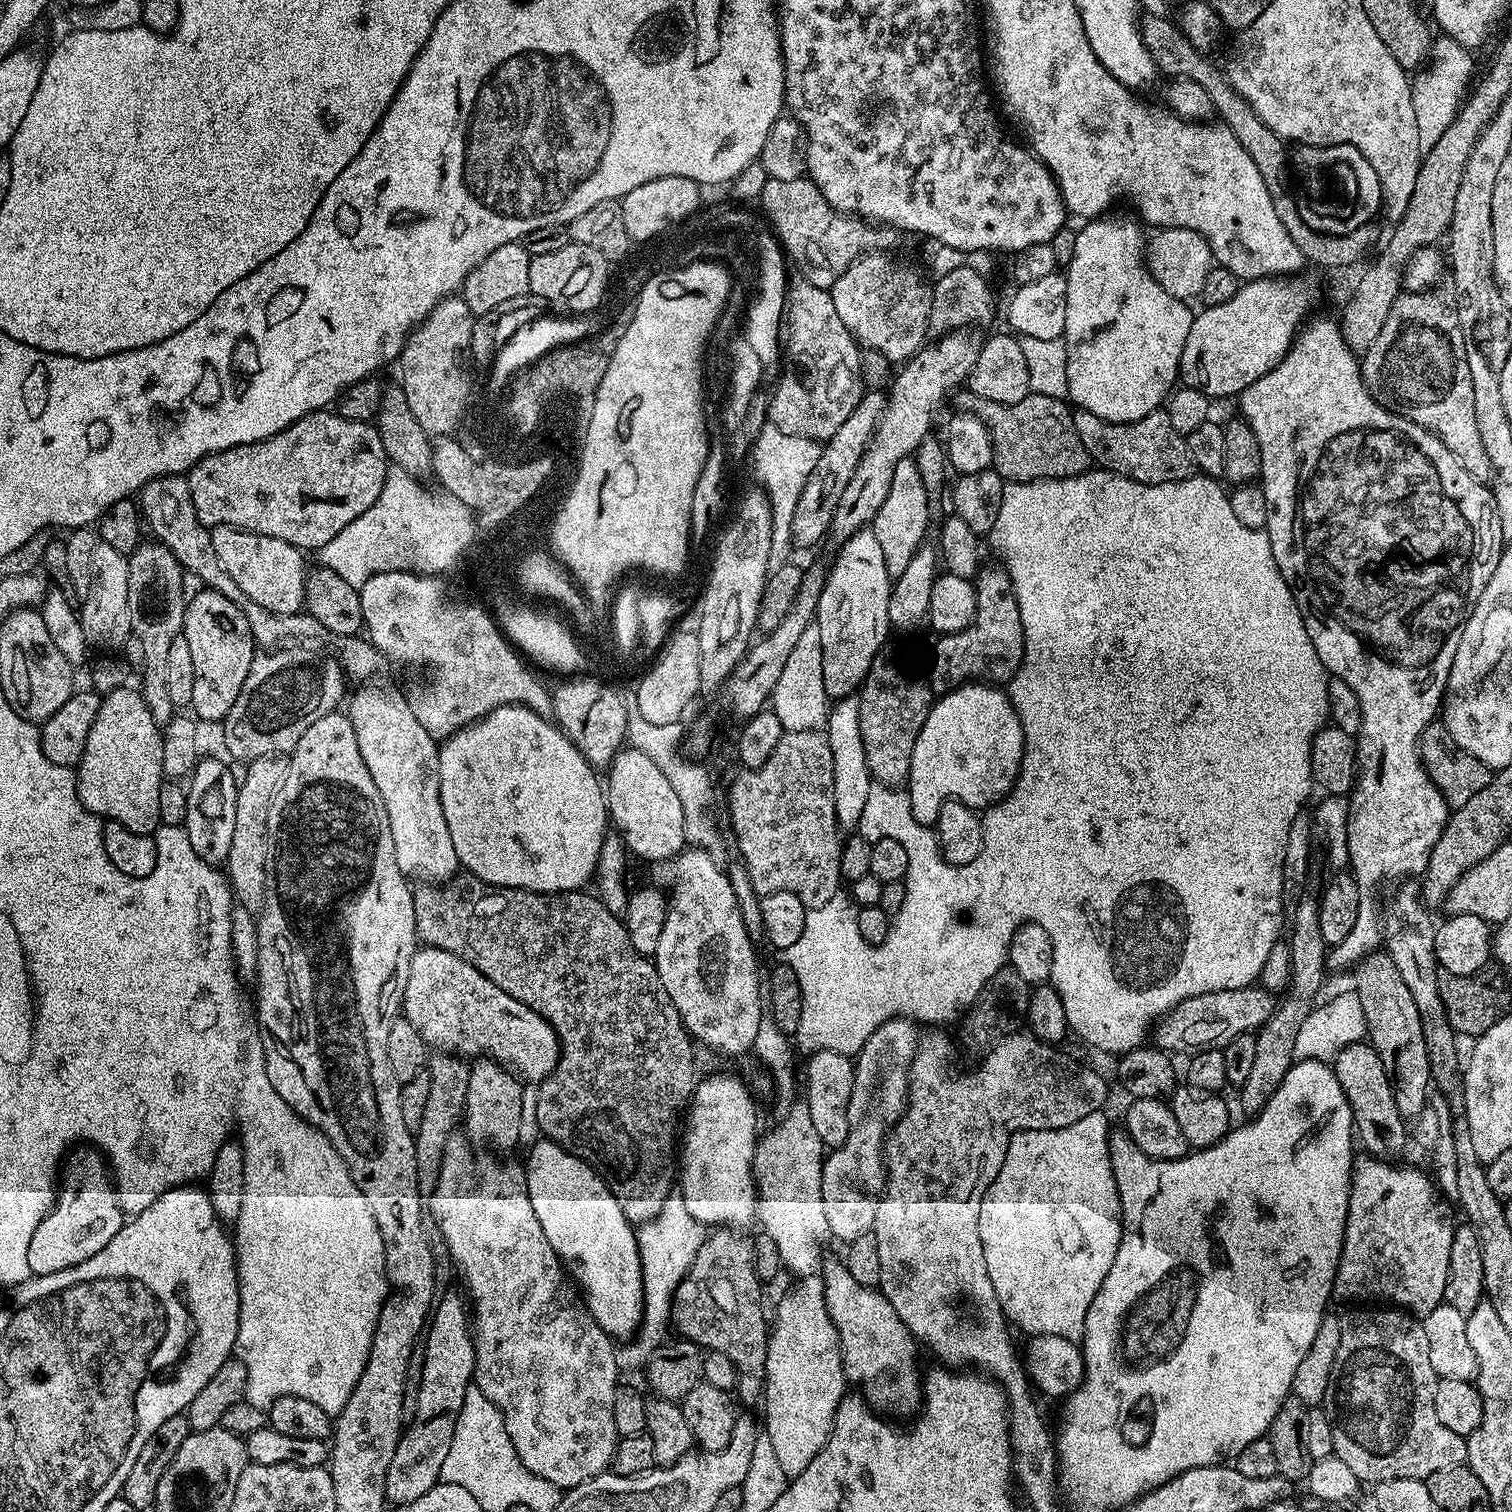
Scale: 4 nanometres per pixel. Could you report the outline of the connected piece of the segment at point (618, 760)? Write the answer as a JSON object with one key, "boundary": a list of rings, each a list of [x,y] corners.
{"boundary":[[[625,746],[608,765],[606,775],[608,815],[627,851],[644,860],[675,861],[686,848],[682,805],[657,763],[640,750]]]}

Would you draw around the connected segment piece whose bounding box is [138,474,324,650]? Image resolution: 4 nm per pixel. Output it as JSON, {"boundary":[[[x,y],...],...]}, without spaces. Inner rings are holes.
{"boundary":[[[187,475],[159,476],[150,482],[146,482],[138,493],[138,507],[142,513],[143,523],[153,532],[151,534],[157,541],[169,548],[174,558],[189,577],[200,576],[201,585],[215,590],[218,594],[226,594],[230,602],[234,602],[246,614],[250,624],[253,641],[263,649],[270,650],[287,645],[290,640],[298,638],[314,638],[323,635],[321,624],[307,612],[299,612],[294,615],[275,615],[238,590],[234,586],[234,578],[222,570],[218,562],[218,554],[214,554],[212,545],[212,533],[198,518],[194,510],[194,498],[190,498],[190,486]]]}

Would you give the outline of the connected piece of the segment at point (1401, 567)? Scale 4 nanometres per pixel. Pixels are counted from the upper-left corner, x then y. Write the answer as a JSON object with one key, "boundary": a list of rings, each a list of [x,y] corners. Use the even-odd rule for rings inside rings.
{"boundary":[[[1313,319],[1297,335],[1296,339],[1292,341],[1292,348],[1288,353],[1283,356],[1278,362],[1278,366],[1274,366],[1262,378],[1258,378],[1258,382],[1254,382],[1250,386],[1246,386],[1246,390],[1240,393],[1238,403],[1240,403],[1239,415],[1247,420],[1250,430],[1254,430],[1254,438],[1258,438],[1258,446],[1262,450],[1262,470],[1260,471],[1260,480],[1262,487],[1266,494],[1266,518],[1268,519],[1268,527],[1266,529],[1268,537],[1270,538],[1270,546],[1274,550],[1274,560],[1278,566],[1278,570],[1282,574],[1282,578],[1292,588],[1292,593],[1296,599],[1298,610],[1304,619],[1306,626],[1306,634],[1310,634],[1310,642],[1314,642],[1314,650],[1318,650],[1318,658],[1323,662],[1324,668],[1333,677],[1341,679],[1346,682],[1346,686],[1350,686],[1350,690],[1357,695],[1358,702],[1360,703],[1361,726],[1359,735],[1356,736],[1356,767],[1358,769],[1356,774],[1356,782],[1350,793],[1350,811],[1348,813],[1348,864],[1350,865],[1350,875],[1355,880],[1358,886],[1358,894],[1360,901],[1358,902],[1358,918],[1354,918],[1354,928],[1350,930],[1350,934],[1346,934],[1346,938],[1342,942],[1331,945],[1330,951],[1327,953],[1327,967],[1332,968],[1348,968],[1348,970],[1355,969],[1356,965],[1360,963],[1364,957],[1370,955],[1372,952],[1377,951],[1382,944],[1382,904],[1381,901],[1376,901],[1376,891],[1379,890],[1383,884],[1388,884],[1391,880],[1395,882],[1404,882],[1409,878],[1419,877],[1428,865],[1428,859],[1432,853],[1432,847],[1438,842],[1438,838],[1442,834],[1442,830],[1446,826],[1450,809],[1448,803],[1442,798],[1442,794],[1438,790],[1438,786],[1434,786],[1434,782],[1429,778],[1428,772],[1424,769],[1424,763],[1420,761],[1420,735],[1422,730],[1426,730],[1426,726],[1431,724],[1433,720],[1437,719],[1438,713],[1442,708],[1442,701],[1444,698],[1444,687],[1450,678],[1450,666],[1454,662],[1454,654],[1458,650],[1458,638],[1462,638],[1462,630],[1468,621],[1468,615],[1472,612],[1472,607],[1478,602],[1478,598],[1482,594],[1482,590],[1486,590],[1486,582],[1490,582],[1490,574],[1494,574],[1494,570],[1498,566],[1498,558],[1506,543],[1506,538],[1502,534],[1502,522],[1498,522],[1498,510],[1496,503],[1492,497],[1492,489],[1487,483],[1478,481],[1472,477],[1466,470],[1466,466],[1462,466],[1462,462],[1458,462],[1458,458],[1454,458],[1454,454],[1450,454],[1450,450],[1445,444],[1439,440],[1433,432],[1427,432],[1422,426],[1418,426],[1414,422],[1410,422],[1406,418],[1402,418],[1398,414],[1394,414],[1388,408],[1384,408],[1364,387],[1364,378],[1360,374],[1360,360],[1357,353],[1350,350],[1350,346],[1346,346],[1346,342],[1340,333],[1339,323],[1335,319],[1332,320],[1316,320]],[[1296,468],[1300,468],[1300,488],[1296,488]]]}

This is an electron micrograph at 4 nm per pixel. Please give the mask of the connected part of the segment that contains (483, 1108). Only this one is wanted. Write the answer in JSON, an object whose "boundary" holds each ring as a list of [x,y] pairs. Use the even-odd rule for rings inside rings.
{"boundary":[[[491,1058],[477,1059],[468,1073],[470,1082],[462,1117],[463,1135],[474,1144],[489,1144],[492,1148],[514,1147],[520,1140],[520,1127],[524,1124],[524,1084],[504,1064]]]}

